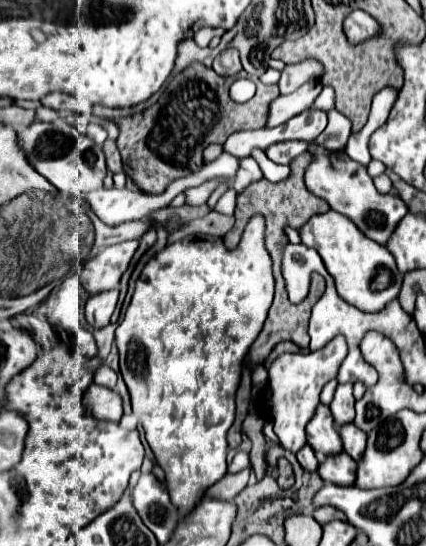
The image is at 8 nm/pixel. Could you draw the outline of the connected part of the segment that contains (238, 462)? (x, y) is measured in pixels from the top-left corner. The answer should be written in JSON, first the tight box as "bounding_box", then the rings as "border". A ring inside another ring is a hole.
{"bounding_box":[228,451,250,473],"border":[[[238,451],[238,453],[236,453],[236,457],[232,459],[232,463],[228,465],[228,471],[230,471],[230,473],[236,473],[236,471],[240,471],[240,469],[248,467],[248,465],[250,465],[250,461],[248,461],[248,453]]]}

